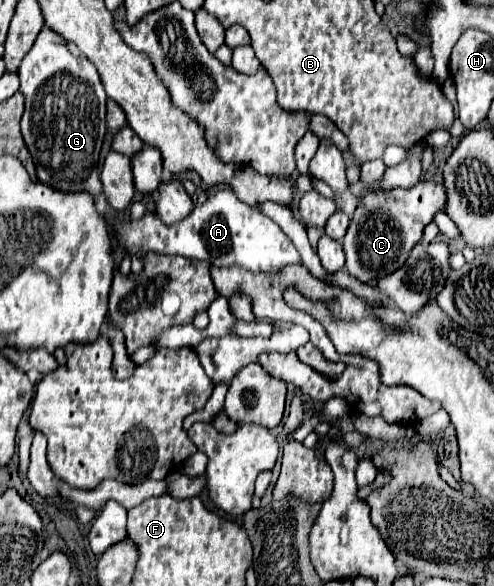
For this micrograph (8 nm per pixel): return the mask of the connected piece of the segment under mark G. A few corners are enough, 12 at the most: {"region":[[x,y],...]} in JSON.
{"region":[[43,27],[17,75],[39,181],[101,193],[107,97]]}

